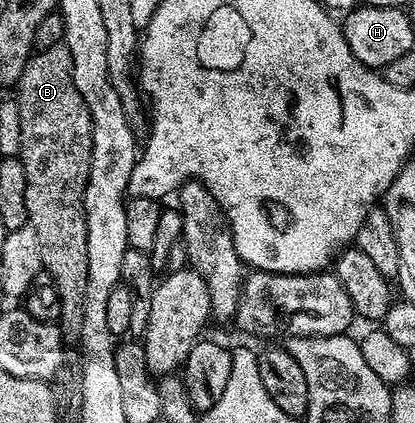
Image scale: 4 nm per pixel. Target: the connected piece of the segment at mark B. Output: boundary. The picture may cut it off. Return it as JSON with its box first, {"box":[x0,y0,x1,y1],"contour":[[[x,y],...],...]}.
{"box":[17,42,93,340],"contour":[[[59,42],[44,51],[36,50],[25,65],[17,84],[17,100],[21,115],[21,147],[18,159],[25,169],[25,209],[27,222],[37,229],[41,244],[41,261],[46,275],[61,293],[61,317],[58,326],[68,340],[78,340],[81,321],[85,321],[85,285],[89,281],[89,241],[85,217],[85,189],[89,181],[91,154],[93,153],[93,125],[85,97],[77,93],[73,81],[73,57],[66,43]]]}

